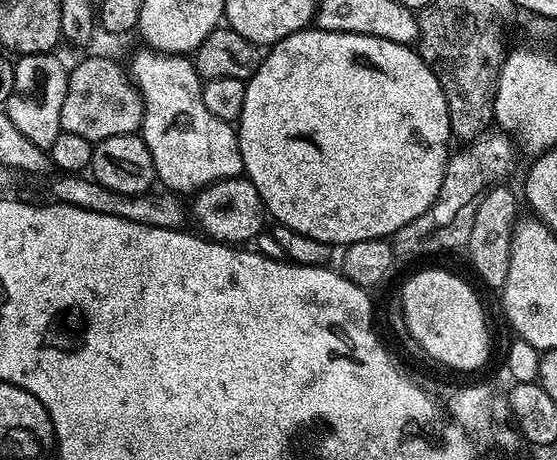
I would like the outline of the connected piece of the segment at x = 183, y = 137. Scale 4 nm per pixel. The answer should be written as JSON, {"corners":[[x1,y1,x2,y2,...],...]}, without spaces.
{"corners":[[143,52,133,59,132,65,130,64,130,75,139,88,140,96,144,98,142,136,154,159,156,181,164,184,161,186,173,194,192,195,216,181,241,176,244,173,244,164,242,151,238,147,236,129,229,122,210,115,206,103,202,103,204,86,200,74,196,72,193,58,175,53]]}

